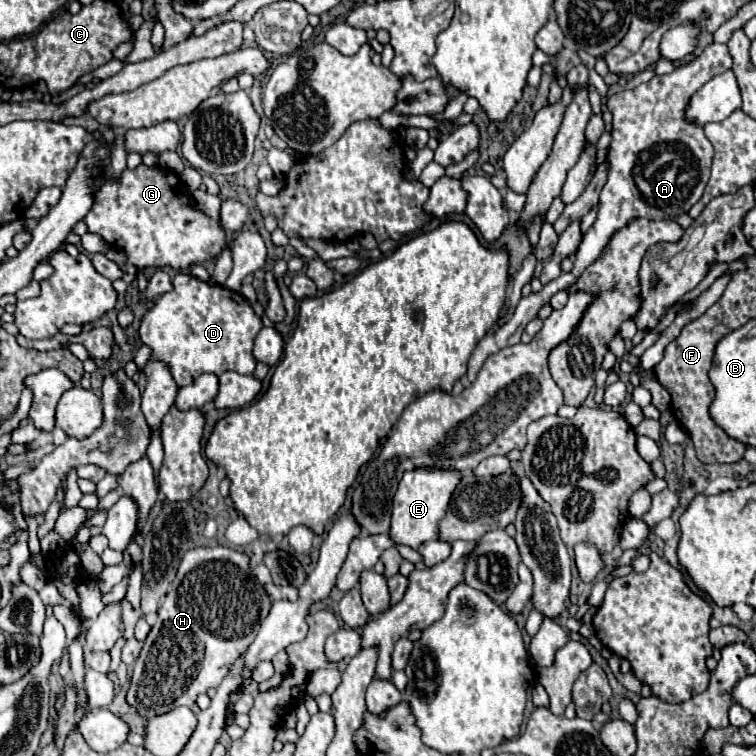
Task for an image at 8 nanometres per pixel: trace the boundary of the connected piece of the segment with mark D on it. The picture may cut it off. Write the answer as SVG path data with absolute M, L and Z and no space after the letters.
M176 274L172 280L174 288L156 298L152 308L144 314L140 322L140 340L150 348L150 360L164 362L178 386L192 384L200 374L222 374L234 370L238 374L252 374L256 360L252 356L254 338L262 328L262 318L252 310L248 300L240 292L232 292L220 284L202 282L190 274Z

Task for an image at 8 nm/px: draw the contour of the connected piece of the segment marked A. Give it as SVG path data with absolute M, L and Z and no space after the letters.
M710 44L702 56L684 68L676 68L672 74L654 76L650 82L636 86L634 90L624 90L608 98L608 110L612 112L612 144L606 156L608 162L608 180L600 192L598 216L592 228L584 234L574 268L560 274L560 278L548 282L540 292L532 292L522 298L514 310L514 316L500 328L490 330L482 342L476 346L468 362L468 378L474 382L484 360L502 348L514 346L520 342L520 336L526 324L536 318L538 310L550 302L552 294L570 288L580 274L600 258L602 250L610 238L636 218L664 220L686 214L700 198L710 178L710 164L714 148L704 136L704 130L696 122L684 118L684 110L696 90L700 90L712 76L722 74L732 68L732 56L728 54L726 44Z

